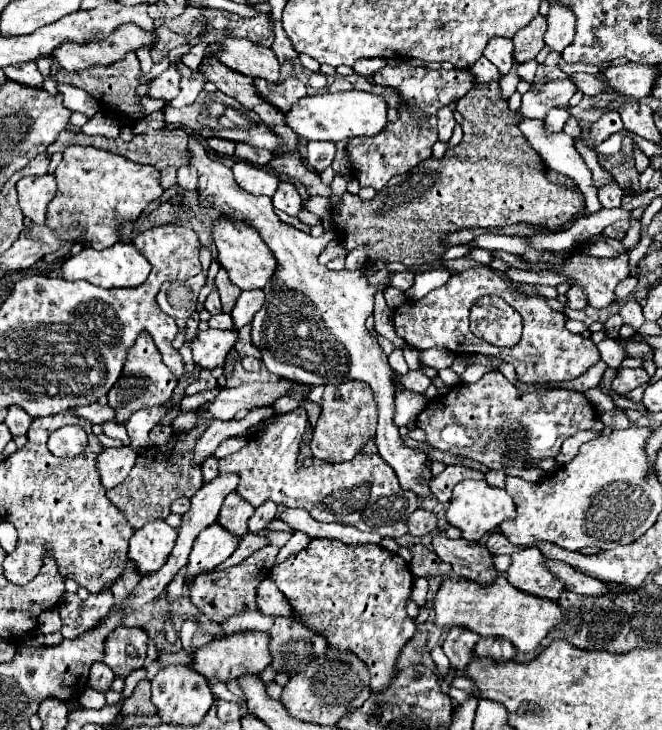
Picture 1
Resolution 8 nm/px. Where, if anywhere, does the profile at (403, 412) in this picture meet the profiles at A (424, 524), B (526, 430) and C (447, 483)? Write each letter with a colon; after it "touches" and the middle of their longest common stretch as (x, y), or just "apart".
A: apart
B: touches (421, 412)
C: apart

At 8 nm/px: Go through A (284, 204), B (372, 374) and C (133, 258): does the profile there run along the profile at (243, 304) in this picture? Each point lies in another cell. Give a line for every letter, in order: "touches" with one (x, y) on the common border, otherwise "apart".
A: apart
B: touches (261, 306)
C: apart

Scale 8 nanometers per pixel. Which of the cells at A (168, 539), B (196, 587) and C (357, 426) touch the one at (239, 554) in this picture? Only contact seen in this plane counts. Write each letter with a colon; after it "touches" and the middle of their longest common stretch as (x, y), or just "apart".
A: apart
B: touches (243, 559)
C: apart

